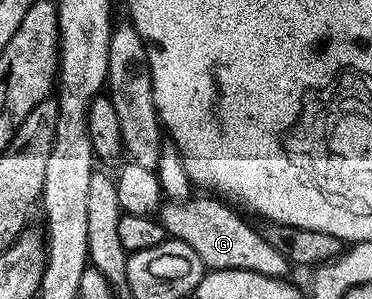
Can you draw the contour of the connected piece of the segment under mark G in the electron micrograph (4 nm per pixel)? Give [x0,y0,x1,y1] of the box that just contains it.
[158,198,290,279]

